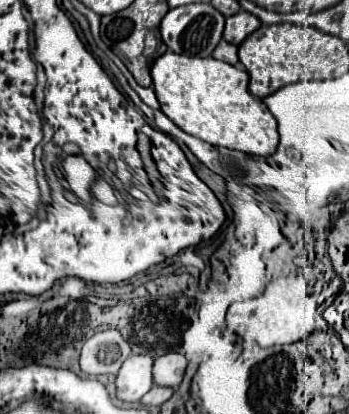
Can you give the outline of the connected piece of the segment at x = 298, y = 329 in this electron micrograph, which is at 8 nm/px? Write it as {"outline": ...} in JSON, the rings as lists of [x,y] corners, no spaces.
{"outline":[[[297,273],[271,281],[265,293],[255,299],[233,303],[227,311],[227,325],[241,339],[251,339],[257,341],[261,347],[271,347],[307,339],[315,331],[315,315],[317,315],[317,303],[307,293],[307,283],[303,275]]]}

